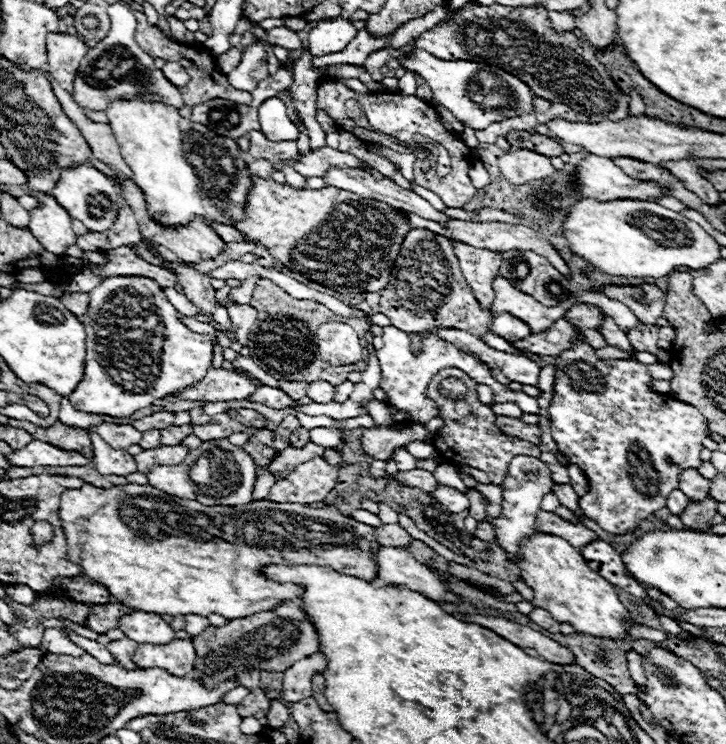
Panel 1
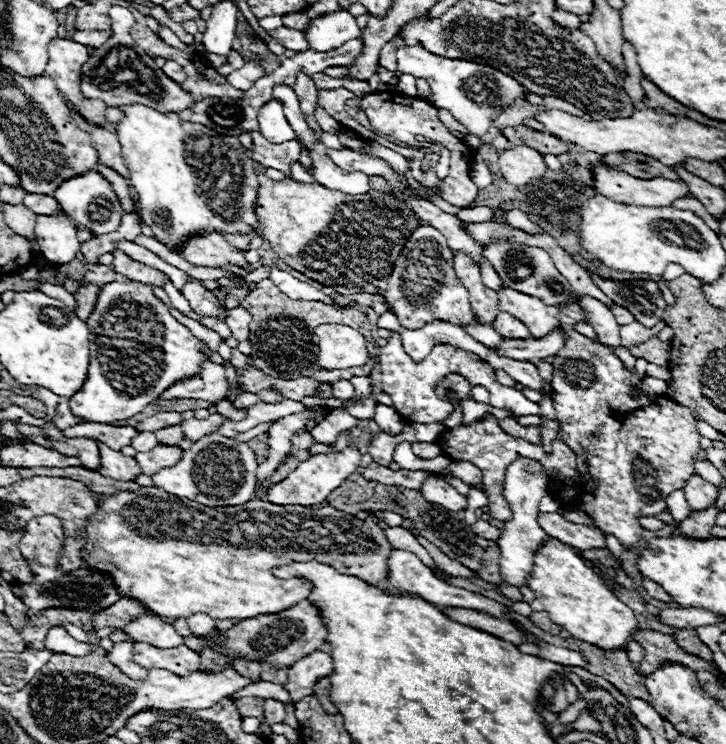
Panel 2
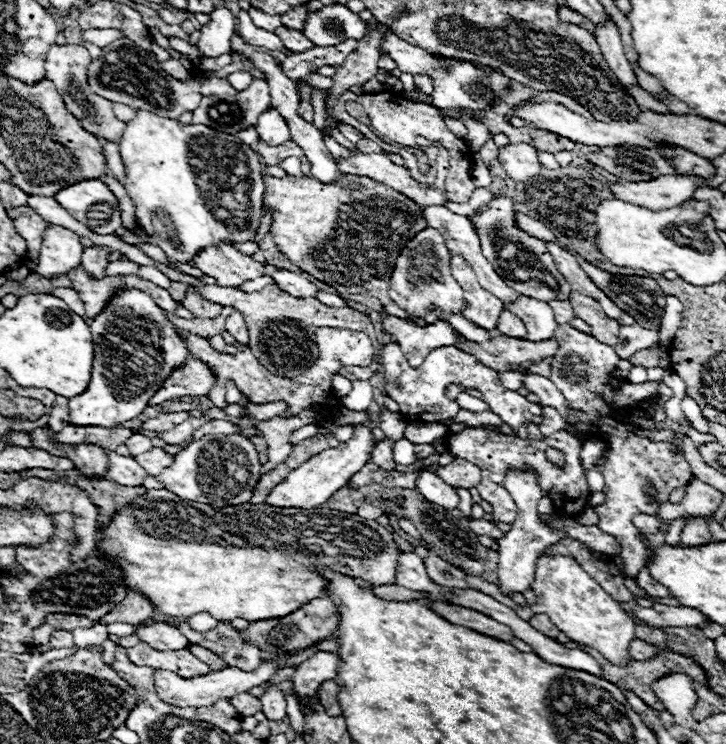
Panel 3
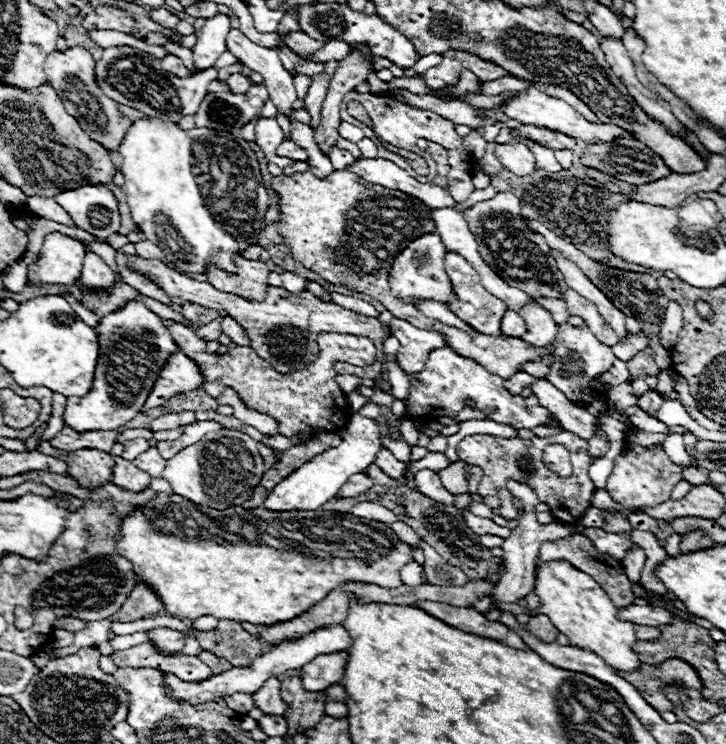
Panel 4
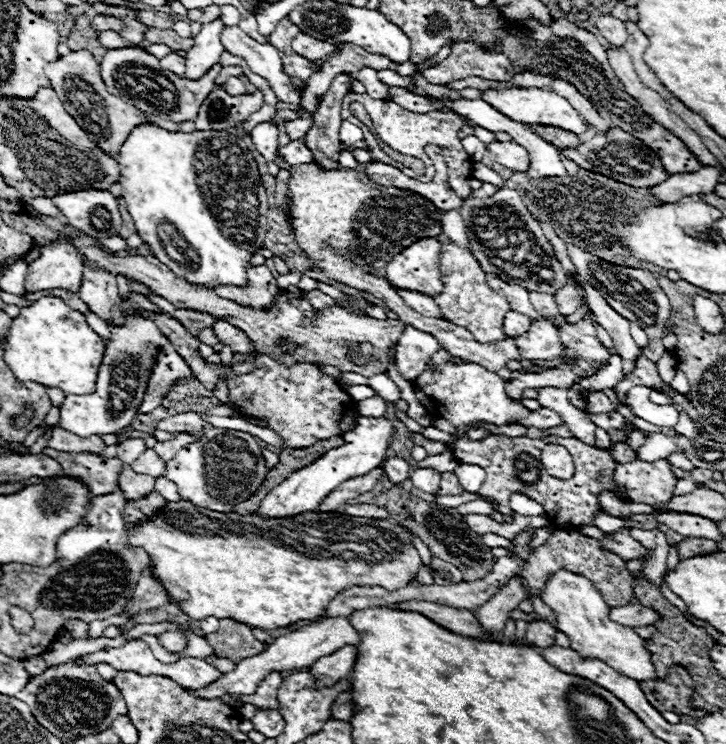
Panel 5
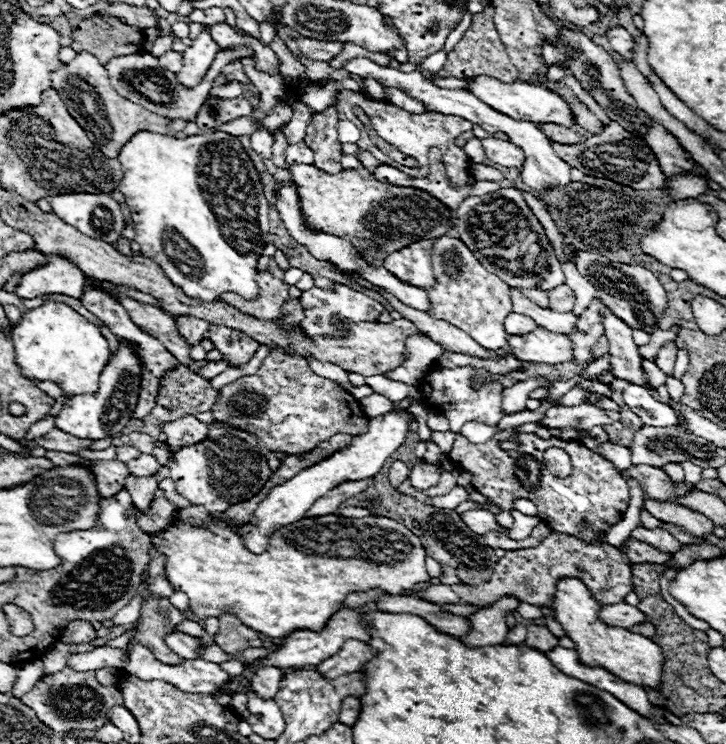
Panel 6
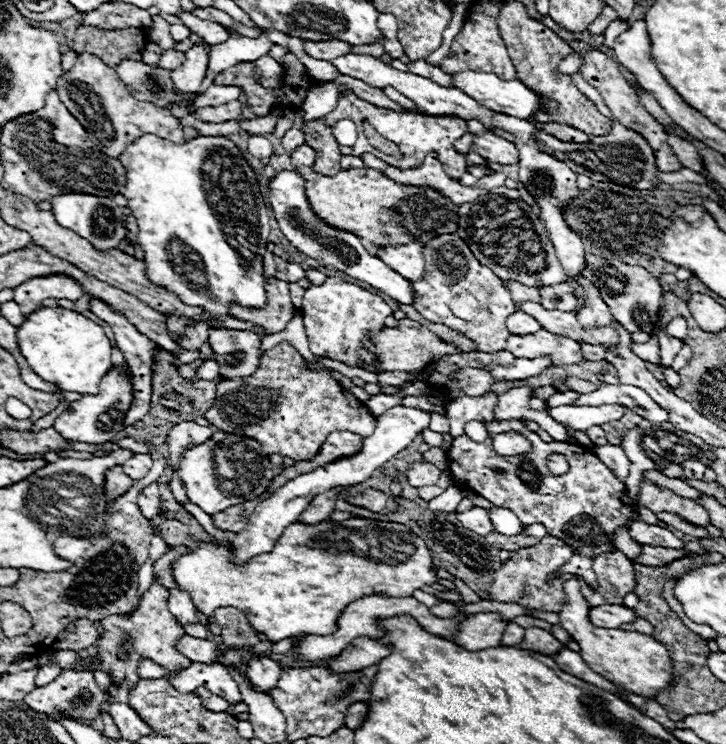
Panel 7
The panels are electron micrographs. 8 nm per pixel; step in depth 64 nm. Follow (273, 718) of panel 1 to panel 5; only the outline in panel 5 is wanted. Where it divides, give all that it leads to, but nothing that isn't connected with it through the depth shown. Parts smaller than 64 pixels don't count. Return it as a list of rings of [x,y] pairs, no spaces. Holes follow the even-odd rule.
[[[270,672],[256,688],[254,694],[246,696],[246,704],[254,704],[258,708],[278,708],[278,700],[276,700],[276,692],[280,688],[282,676],[280,672]]]

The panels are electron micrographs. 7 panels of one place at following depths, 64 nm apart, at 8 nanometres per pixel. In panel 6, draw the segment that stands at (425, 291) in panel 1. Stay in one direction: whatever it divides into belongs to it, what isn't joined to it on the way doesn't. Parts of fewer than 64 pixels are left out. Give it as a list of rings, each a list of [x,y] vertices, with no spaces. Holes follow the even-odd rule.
[[[430,240],[414,242],[386,256],[384,268],[392,272],[396,278],[400,278],[402,282],[408,282],[418,288],[430,288],[434,284],[434,274],[430,266],[430,250],[432,250]]]

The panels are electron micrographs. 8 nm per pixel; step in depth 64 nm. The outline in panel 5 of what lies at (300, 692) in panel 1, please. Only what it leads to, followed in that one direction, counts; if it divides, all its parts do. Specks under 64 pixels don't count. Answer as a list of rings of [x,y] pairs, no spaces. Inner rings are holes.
[[[344,646],[330,656],[320,658],[308,670],[316,678],[316,686],[332,686],[338,678],[348,678],[358,660],[358,646]]]

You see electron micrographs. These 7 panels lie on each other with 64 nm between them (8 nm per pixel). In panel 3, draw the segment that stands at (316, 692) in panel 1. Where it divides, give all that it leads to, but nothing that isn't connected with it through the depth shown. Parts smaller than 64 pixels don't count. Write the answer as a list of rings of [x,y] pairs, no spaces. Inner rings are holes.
[[[332,680],[324,682],[318,690],[318,698],[326,710],[326,714],[342,714],[342,708],[338,704],[338,684],[334,684]]]

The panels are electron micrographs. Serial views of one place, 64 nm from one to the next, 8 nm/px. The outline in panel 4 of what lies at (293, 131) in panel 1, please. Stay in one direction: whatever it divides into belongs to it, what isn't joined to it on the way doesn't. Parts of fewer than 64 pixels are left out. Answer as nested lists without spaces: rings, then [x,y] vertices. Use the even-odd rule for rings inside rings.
[[[262,118],[256,124],[256,140],[258,148],[264,152],[266,158],[278,158],[274,150],[284,142],[282,128],[278,126],[276,118]]]

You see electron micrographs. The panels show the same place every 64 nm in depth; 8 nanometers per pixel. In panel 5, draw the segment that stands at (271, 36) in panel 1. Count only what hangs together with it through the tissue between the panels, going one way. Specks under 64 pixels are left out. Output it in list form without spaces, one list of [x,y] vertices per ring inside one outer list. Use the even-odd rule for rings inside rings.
[[[302,32],[292,40],[292,48],[294,48],[296,54],[300,54],[300,56],[304,56],[308,60],[326,60],[336,50],[334,44],[310,38],[308,34],[302,34]]]

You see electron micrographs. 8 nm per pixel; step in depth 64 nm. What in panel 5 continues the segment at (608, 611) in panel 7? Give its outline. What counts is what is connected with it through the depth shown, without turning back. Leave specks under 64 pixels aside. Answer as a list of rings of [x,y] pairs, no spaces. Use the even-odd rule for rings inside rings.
[[[628,604],[628,606],[616,606],[616,608],[610,608],[610,620],[622,624],[622,626],[630,626],[630,628],[636,628],[636,626],[648,626],[652,622],[658,620],[658,614],[652,612],[650,608],[644,608],[642,604]]]

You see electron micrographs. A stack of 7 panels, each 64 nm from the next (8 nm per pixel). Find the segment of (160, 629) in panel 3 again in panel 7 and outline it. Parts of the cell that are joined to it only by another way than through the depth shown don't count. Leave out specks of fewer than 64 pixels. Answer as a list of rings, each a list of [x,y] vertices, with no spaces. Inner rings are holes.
[[[184,636],[178,640],[178,650],[190,658],[192,662],[206,662],[206,664],[220,664],[218,654],[220,646],[210,640],[198,640],[194,636]]]

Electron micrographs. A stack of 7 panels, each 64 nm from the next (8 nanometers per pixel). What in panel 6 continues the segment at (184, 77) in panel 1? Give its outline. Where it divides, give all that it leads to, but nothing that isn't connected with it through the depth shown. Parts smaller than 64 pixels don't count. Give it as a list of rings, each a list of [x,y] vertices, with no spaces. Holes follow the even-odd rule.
[[[170,50],[170,52],[162,54],[158,60],[160,60],[160,66],[162,66],[164,70],[178,72],[178,70],[182,68],[182,54],[180,54],[180,52],[174,52],[174,50]]]

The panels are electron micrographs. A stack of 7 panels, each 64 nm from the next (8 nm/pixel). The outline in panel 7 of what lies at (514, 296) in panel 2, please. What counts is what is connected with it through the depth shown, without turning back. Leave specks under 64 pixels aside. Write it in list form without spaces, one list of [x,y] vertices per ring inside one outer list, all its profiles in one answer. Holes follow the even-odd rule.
[[[538,330],[538,334],[526,334],[522,338],[508,338],[508,352],[512,352],[516,358],[536,358],[536,356],[550,356],[554,360],[554,366],[564,364],[578,364],[582,362],[580,346],[574,340],[564,340],[548,330]]]

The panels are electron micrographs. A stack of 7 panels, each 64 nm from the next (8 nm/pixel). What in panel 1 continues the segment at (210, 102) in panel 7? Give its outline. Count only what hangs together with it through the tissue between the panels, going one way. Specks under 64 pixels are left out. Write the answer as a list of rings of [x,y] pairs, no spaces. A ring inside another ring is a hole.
[[[262,44],[250,46],[242,54],[242,62],[238,64],[238,68],[226,74],[228,82],[236,90],[244,90],[244,92],[254,90],[258,80],[264,80],[266,76],[268,76],[268,64],[266,64],[266,50],[262,48]]]

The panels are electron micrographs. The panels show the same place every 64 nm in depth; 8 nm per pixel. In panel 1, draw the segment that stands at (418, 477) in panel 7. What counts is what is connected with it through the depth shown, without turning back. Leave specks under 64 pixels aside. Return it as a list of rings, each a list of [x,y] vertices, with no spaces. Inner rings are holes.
[[[436,486],[430,494],[434,498],[438,498],[438,502],[442,502],[450,512],[464,512],[470,508],[468,496],[450,488],[450,486]]]

